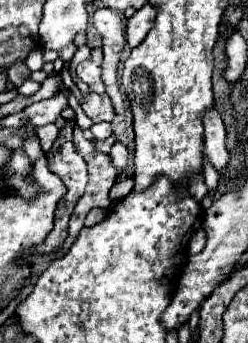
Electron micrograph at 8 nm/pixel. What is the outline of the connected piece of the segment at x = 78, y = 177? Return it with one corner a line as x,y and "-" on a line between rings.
67,121
67,123
59,129
59,135
57,135
53,147
45,153
45,157
47,157
47,161
49,161
49,169
63,181
63,185
67,187
67,195
57,203
55,227
53,227
53,231
47,235
47,239
45,239
41,245
37,245
37,247
31,249
33,255
47,255
47,253
51,253
51,251
55,251
55,249
59,249
59,247
63,245
63,241
65,241
65,237
67,237
67,227
69,227
69,217
71,217
71,213
73,213
73,207
75,207
77,201
83,197
85,187
87,187
87,181
89,181
87,163
85,163
83,157
75,151
75,145
73,145
73,127
75,127
75,123
73,123
73,121

